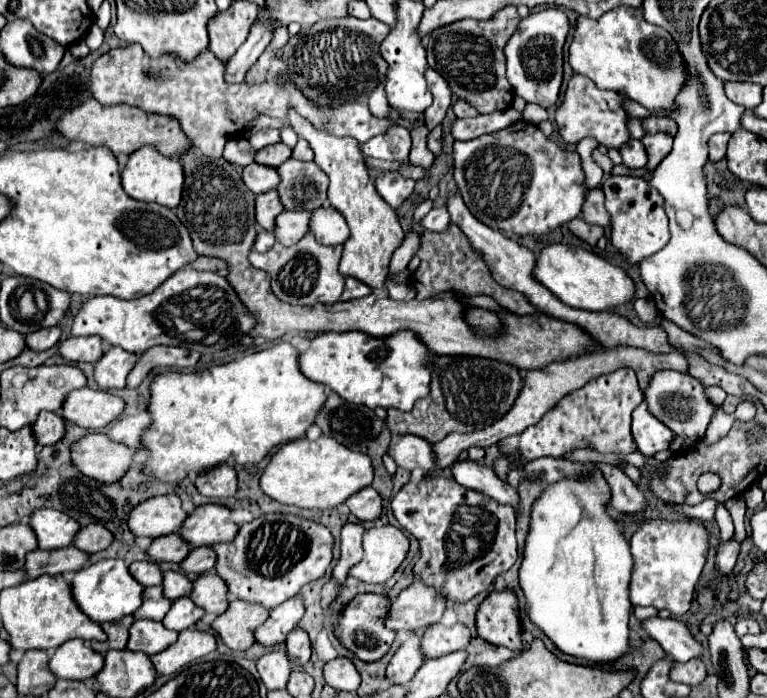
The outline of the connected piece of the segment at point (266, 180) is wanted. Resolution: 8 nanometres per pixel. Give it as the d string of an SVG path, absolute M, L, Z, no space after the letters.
M252 162L250 166L246 166L242 170L242 180L254 194L264 194L264 192L274 190L278 186L280 176L278 176L278 172L274 168Z

